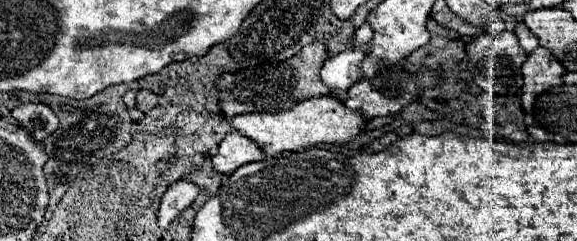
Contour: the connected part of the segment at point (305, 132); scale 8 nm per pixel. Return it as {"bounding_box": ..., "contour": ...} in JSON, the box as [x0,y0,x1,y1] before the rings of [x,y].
{"bounding_box":[231,95,367,155],"contour":[[[325,95],[325,97],[311,97],[305,99],[301,103],[297,103],[291,111],[283,111],[283,113],[243,113],[243,115],[235,115],[231,119],[231,125],[247,135],[249,139],[257,141],[257,145],[267,153],[267,155],[279,155],[283,151],[303,151],[307,147],[315,147],[315,145],[323,145],[323,143],[349,143],[355,137],[361,135],[361,131],[365,129],[367,119],[359,113],[353,111],[349,107],[343,105],[343,101]]]}

